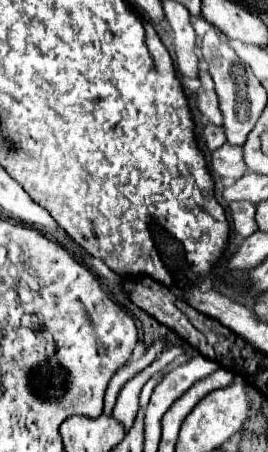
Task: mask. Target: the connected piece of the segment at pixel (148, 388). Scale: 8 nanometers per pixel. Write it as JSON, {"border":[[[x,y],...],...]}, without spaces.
{"border":[[[163,373],[153,375],[153,377],[151,377],[151,379],[145,383],[145,387],[143,387],[143,391],[141,391],[141,407],[143,407],[143,409],[147,407],[149,397],[151,397],[151,393],[153,393],[153,389],[155,389],[155,385],[157,385],[161,379],[163,379]]]}

